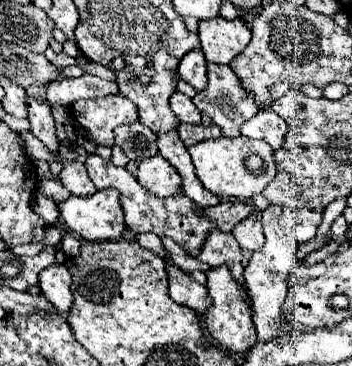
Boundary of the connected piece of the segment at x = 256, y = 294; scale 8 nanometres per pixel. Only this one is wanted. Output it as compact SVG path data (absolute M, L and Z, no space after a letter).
M270 205L266 211L262 211L266 243L260 251L252 253L252 257L244 269L244 281L246 281L248 295L250 295L248 299L250 299L252 319L256 325L256 335L258 335L256 343L266 343L286 331L292 331L292 327L286 323L286 319L280 313L280 305L284 303L284 297L286 297L286 279L288 279L290 271L296 267L296 263L300 263L312 251L322 249L326 245L326 237L316 237L316 235L312 237L312 241L308 241L304 245L296 245L292 233L282 225L284 209L290 211L290 207L282 207L282 205Z

